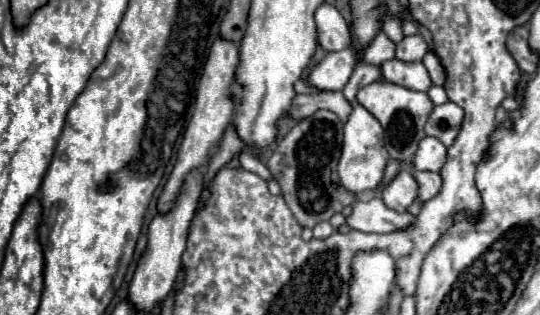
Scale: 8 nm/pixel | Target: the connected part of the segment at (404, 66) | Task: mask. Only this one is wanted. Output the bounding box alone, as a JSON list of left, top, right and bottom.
[382,59,432,91]

